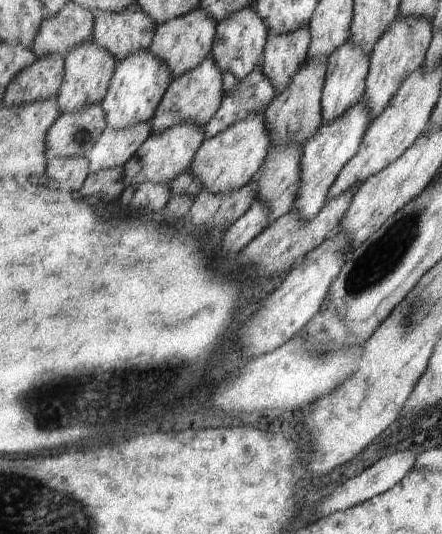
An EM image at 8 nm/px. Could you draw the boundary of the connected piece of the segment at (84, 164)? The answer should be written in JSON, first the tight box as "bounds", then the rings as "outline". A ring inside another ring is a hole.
{"bounds":[48,157,90,192],"outline":[[[60,157],[48,162],[49,186],[78,192],[90,176],[90,160],[86,157]]]}

